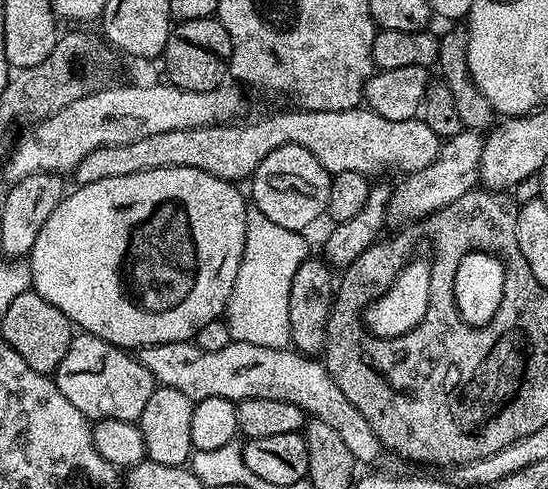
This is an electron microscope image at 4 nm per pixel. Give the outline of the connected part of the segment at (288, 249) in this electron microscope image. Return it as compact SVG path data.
M254 206L249 207L246 218L246 242L242 262L238 266L238 278L234 278L234 290L228 299L226 323L233 340L250 342L254 346L270 346L271 348L287 348L290 344L290 286L294 282L294 274L304 260L309 259L308 244L305 237L294 230L286 230L286 226L277 226L266 218Z

